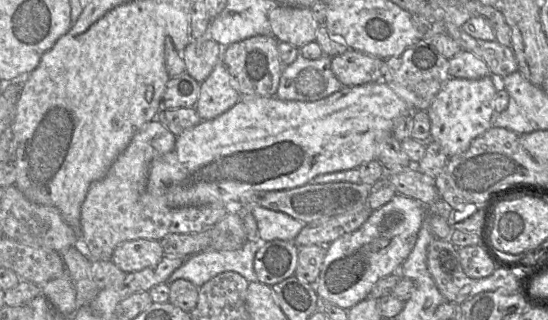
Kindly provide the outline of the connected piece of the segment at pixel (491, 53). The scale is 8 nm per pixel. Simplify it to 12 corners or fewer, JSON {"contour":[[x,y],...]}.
{"contour":[[453,22],[446,33],[463,50],[481,58],[491,76],[518,70],[511,47],[465,33]]}

